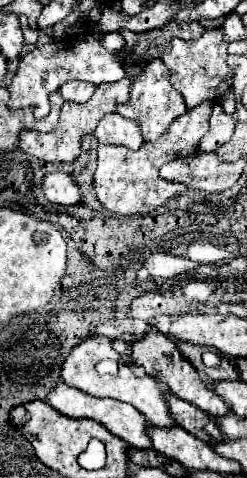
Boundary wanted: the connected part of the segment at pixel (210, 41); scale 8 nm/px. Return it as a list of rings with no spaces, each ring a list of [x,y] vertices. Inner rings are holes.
[[[221,27],[207,29],[199,39],[183,41],[183,39],[171,39],[169,49],[163,47],[149,47],[145,51],[145,57],[161,59],[171,73],[171,85],[185,97],[187,109],[193,109],[201,105],[203,101],[219,101],[227,91],[231,91],[231,67],[227,65],[227,43],[223,39]]]

